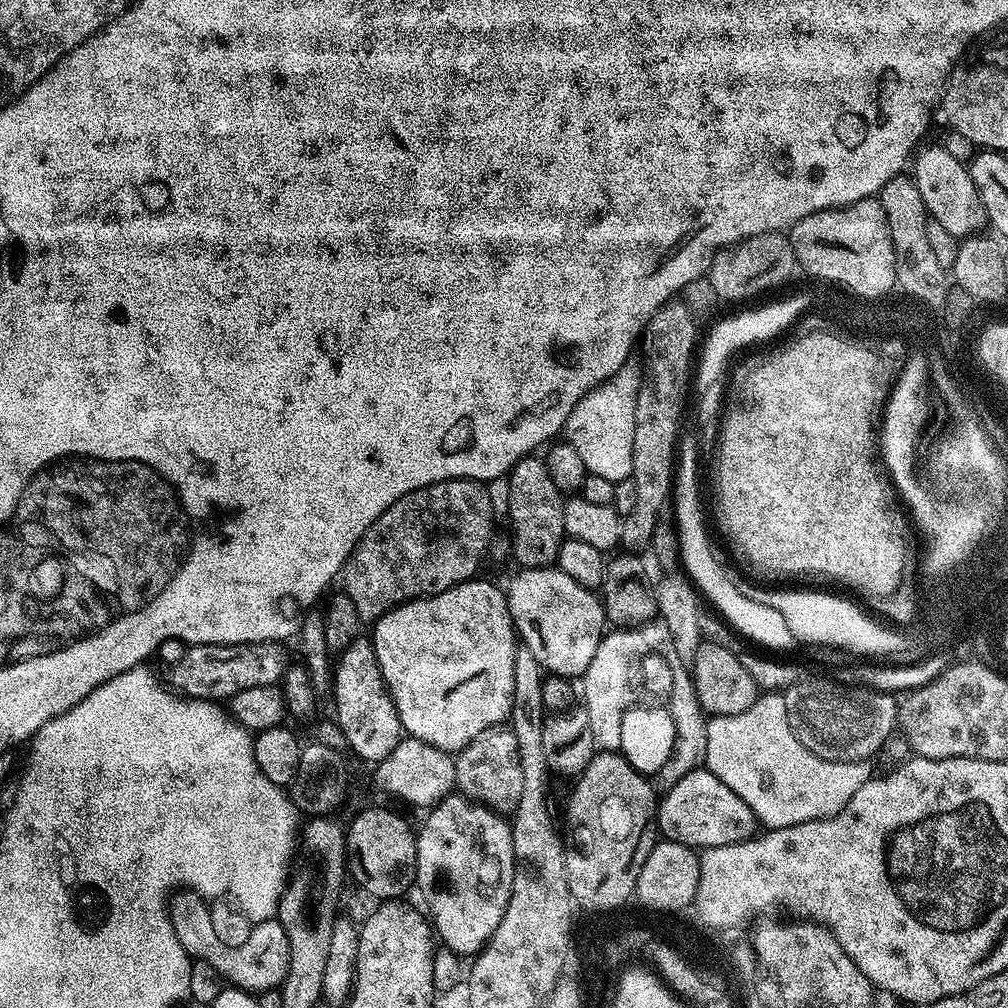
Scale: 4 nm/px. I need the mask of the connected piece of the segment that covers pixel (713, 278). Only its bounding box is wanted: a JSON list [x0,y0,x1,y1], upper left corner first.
[706,232,794,302]

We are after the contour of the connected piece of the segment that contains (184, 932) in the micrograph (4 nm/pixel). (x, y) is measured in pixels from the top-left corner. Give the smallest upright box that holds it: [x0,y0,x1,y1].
[166,890,288,994]

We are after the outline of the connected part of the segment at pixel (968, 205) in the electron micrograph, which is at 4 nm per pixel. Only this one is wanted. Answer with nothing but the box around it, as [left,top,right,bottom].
[910,146,986,238]

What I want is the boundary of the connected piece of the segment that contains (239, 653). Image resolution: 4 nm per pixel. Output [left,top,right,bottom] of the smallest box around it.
[172,642,286,702]

